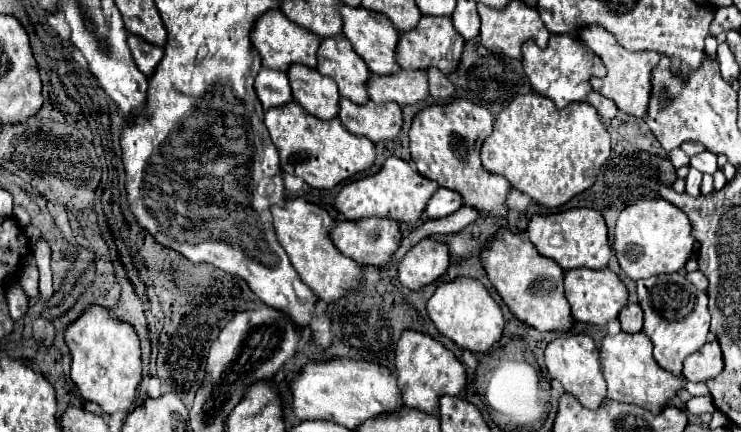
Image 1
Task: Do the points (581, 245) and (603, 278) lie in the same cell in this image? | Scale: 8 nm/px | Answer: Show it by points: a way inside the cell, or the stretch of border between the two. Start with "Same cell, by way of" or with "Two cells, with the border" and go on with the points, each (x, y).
Two cells, with the border (565, 272), (570, 271), (570, 269), (579, 268), (588, 268), (595, 270), (607, 268)

